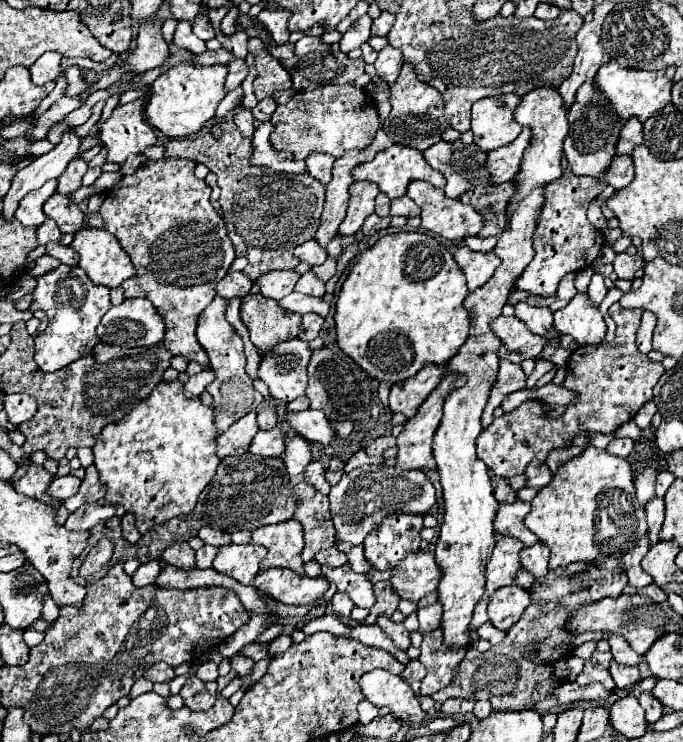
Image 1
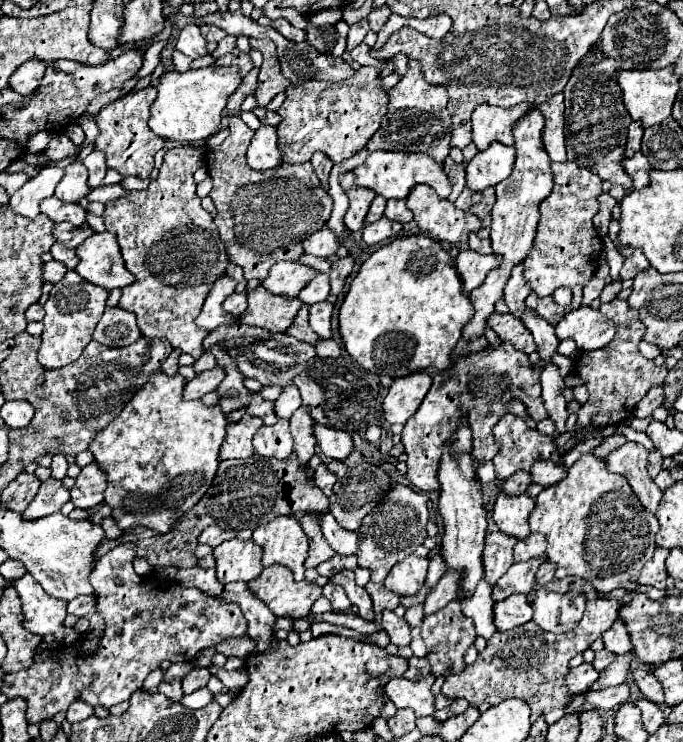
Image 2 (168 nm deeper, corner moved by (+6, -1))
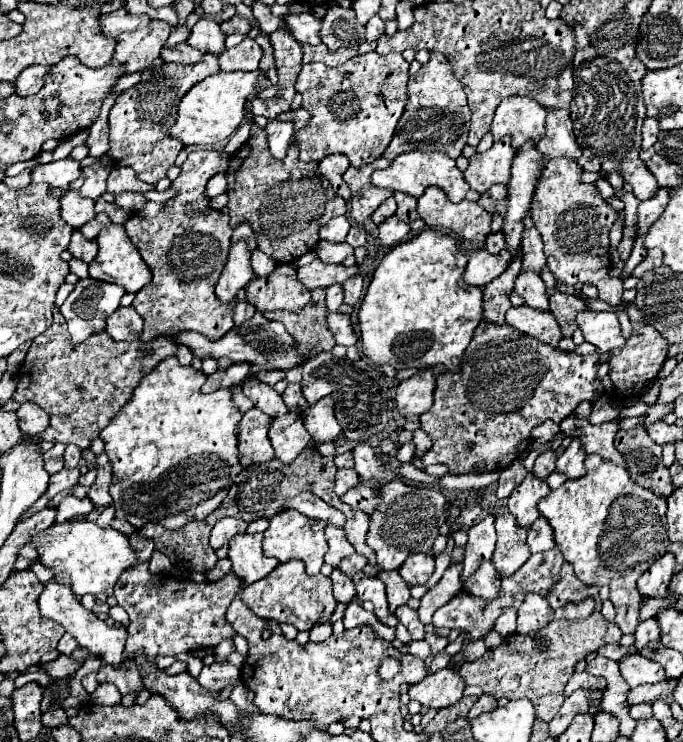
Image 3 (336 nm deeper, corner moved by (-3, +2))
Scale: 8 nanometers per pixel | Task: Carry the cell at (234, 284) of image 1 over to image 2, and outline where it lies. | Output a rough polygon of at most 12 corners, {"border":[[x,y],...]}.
{"border":[[233,293],[223,309],[235,319],[247,309],[247,295]]}

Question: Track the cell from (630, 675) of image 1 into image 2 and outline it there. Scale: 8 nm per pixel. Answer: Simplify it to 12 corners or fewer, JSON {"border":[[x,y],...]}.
{"border":[[603,649],[595,653],[593,667],[603,671],[615,655],[611,651]]}

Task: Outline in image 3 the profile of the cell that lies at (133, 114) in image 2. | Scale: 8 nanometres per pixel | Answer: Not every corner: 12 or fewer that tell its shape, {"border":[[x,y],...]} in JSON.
{"border":[[198,64],[142,72],[110,110],[108,156],[158,182],[182,142],[168,134],[180,98],[220,70]]}

